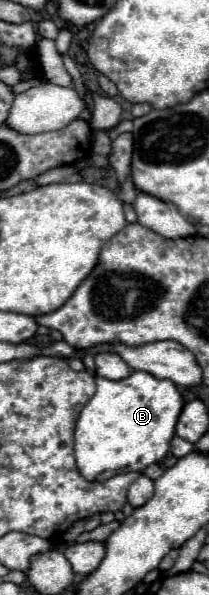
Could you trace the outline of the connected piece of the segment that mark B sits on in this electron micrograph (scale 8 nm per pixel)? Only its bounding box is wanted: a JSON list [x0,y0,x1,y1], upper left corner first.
[74,371,184,481]

